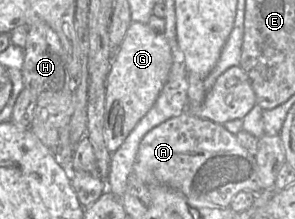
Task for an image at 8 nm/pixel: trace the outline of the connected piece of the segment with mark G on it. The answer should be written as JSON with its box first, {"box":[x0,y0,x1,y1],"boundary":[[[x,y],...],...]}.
{"box":[103,22,171,154],"boundary":[[[131,22],[122,43],[113,54],[105,83],[103,134],[111,154],[120,148],[152,108],[168,79],[171,66],[171,49],[164,34],[155,32],[147,24]]]}

